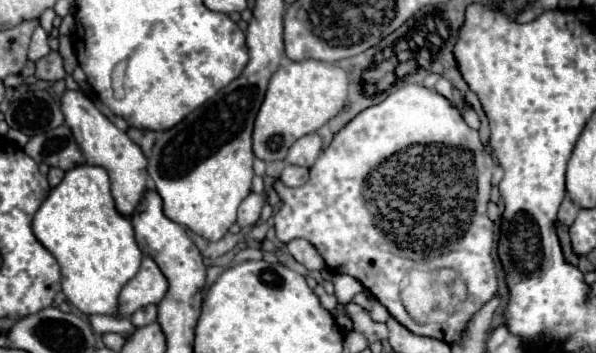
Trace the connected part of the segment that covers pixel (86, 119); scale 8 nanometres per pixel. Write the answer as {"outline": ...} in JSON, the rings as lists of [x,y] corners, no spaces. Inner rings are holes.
{"outline":[[[67,90],[61,98],[61,110],[65,114],[65,122],[71,128],[87,164],[101,166],[107,170],[111,180],[111,196],[115,200],[117,212],[131,218],[135,212],[135,206],[139,206],[139,198],[143,198],[143,194],[149,188],[145,154],[125,132],[115,128],[81,90]]]}

